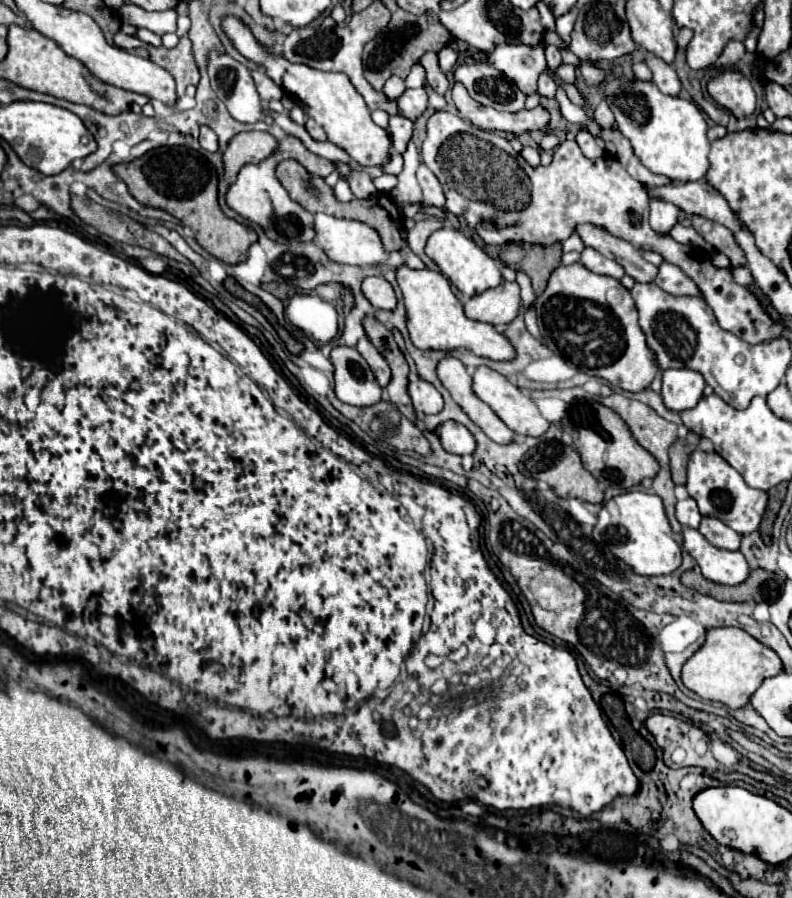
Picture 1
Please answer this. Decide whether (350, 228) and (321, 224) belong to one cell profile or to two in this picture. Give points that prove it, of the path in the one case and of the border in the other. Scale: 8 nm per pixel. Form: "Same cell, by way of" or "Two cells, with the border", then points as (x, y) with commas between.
Same cell, by way of (335, 228)

